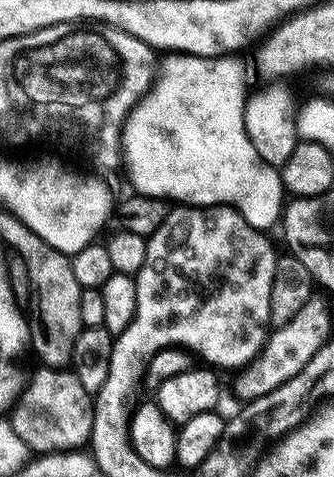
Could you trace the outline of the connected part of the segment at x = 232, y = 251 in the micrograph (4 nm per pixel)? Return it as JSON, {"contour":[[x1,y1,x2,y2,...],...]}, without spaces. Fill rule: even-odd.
{"contour":[[178,206,168,214,165,222,158,227,156,231,148,237,146,241,146,261,144,266,136,274,136,314,134,320,127,326,121,334,115,339,112,346,112,358,108,366,108,378,104,386,93,397,94,401,94,421,92,422,92,434,90,436,130,436,130,418,132,415,132,403,130,399,134,396,134,391,138,388,138,383,143,383,146,367,150,364,150,359,156,353,165,348,185,348,191,353,203,356,207,365,215,369,234,368,241,370,254,359,262,350,263,344,266,343,268,329,271,327,270,322,270,299,272,298,272,278,276,274,279,253,274,252,270,245,270,240,265,231,253,228,245,218,242,217,235,208,225,206]]}

